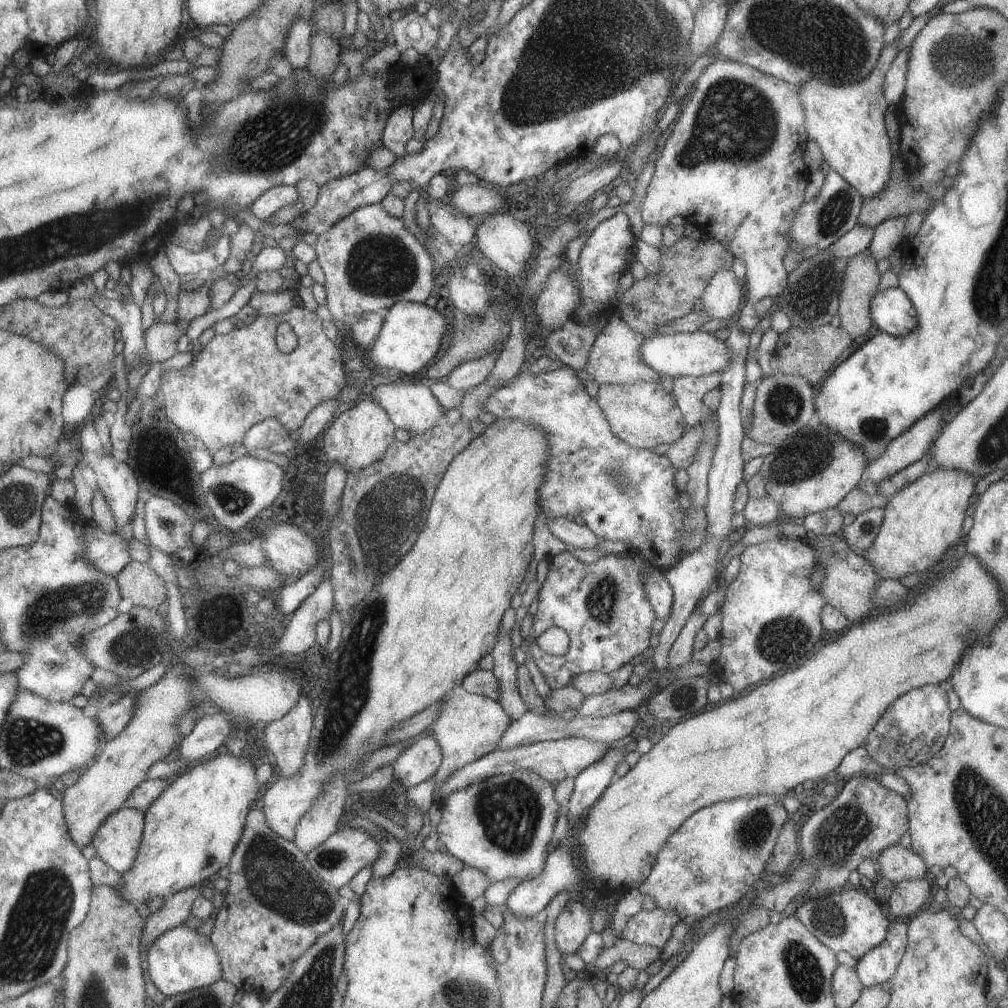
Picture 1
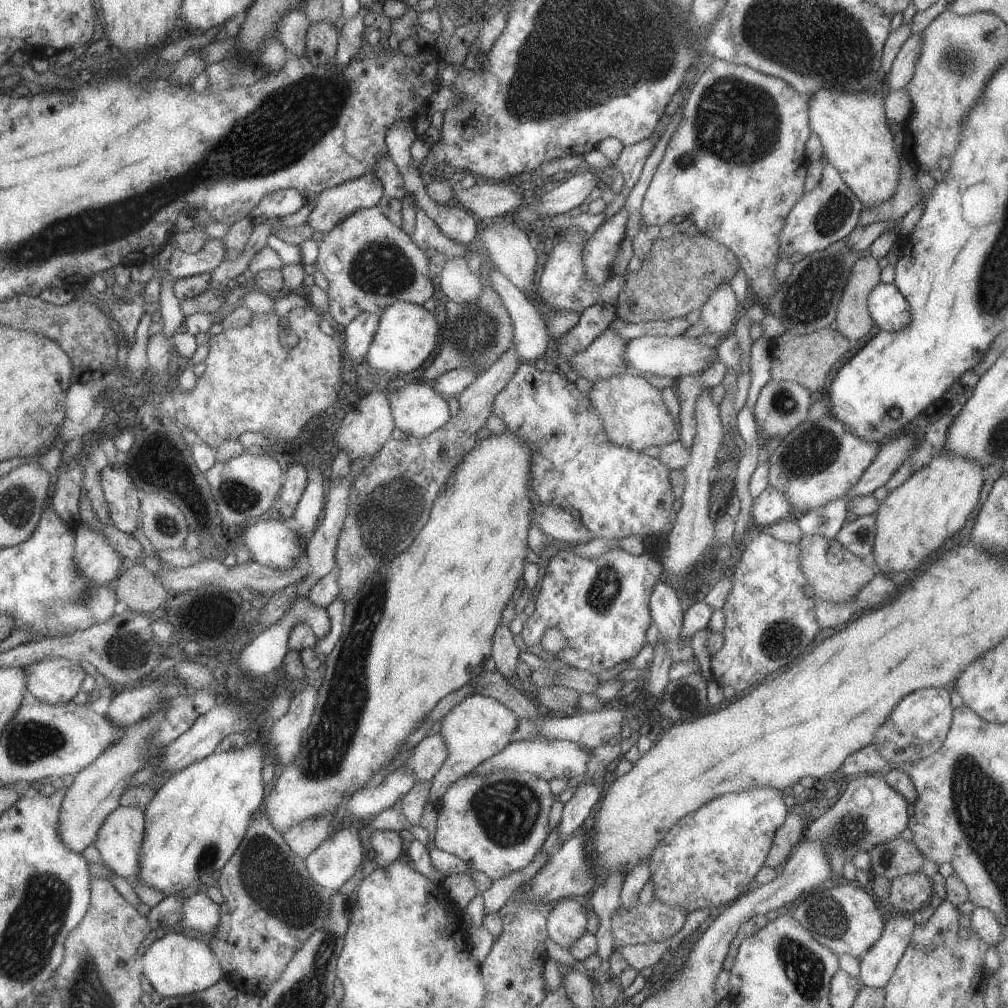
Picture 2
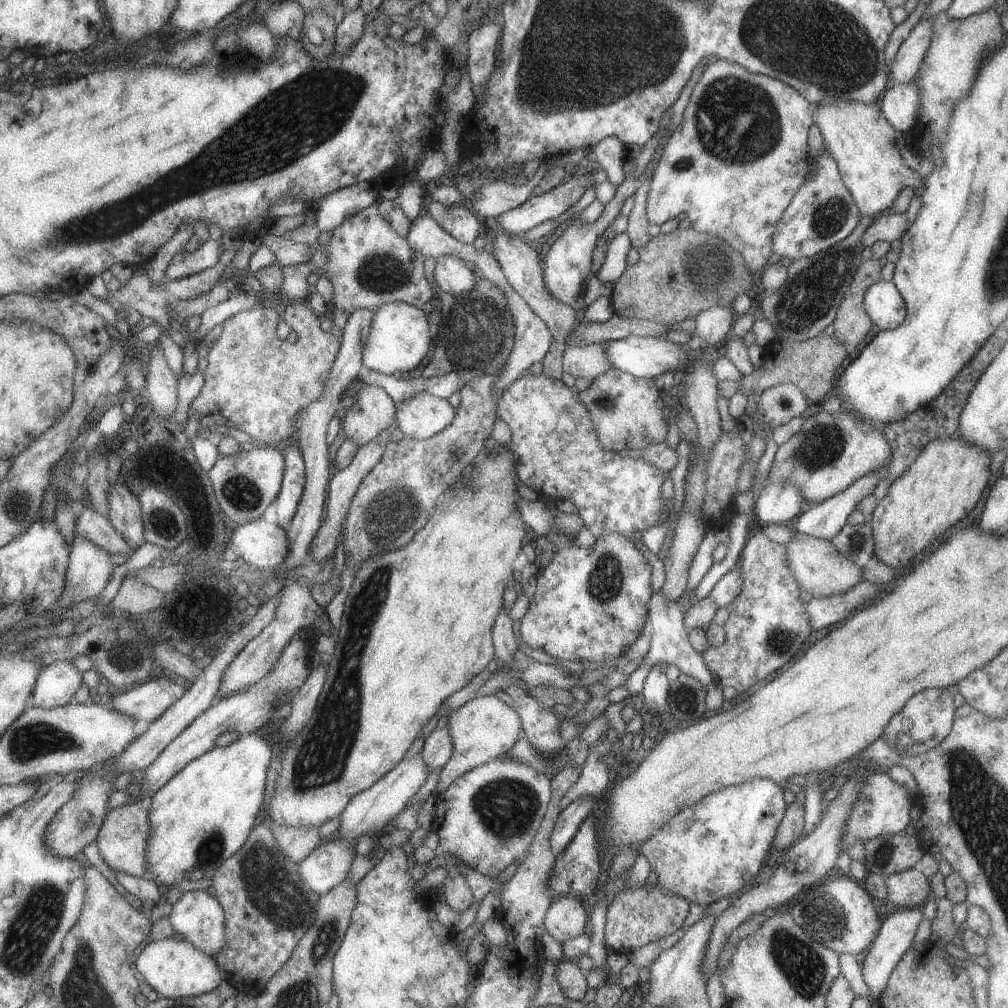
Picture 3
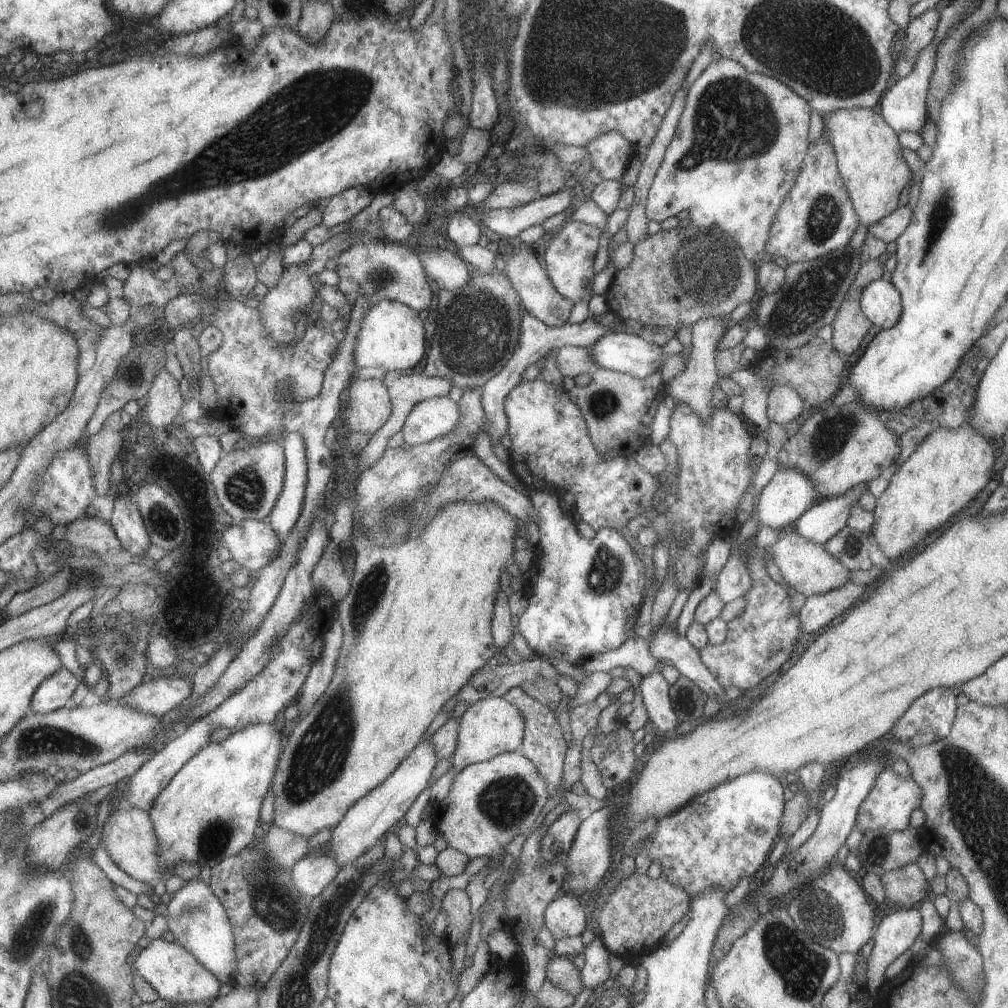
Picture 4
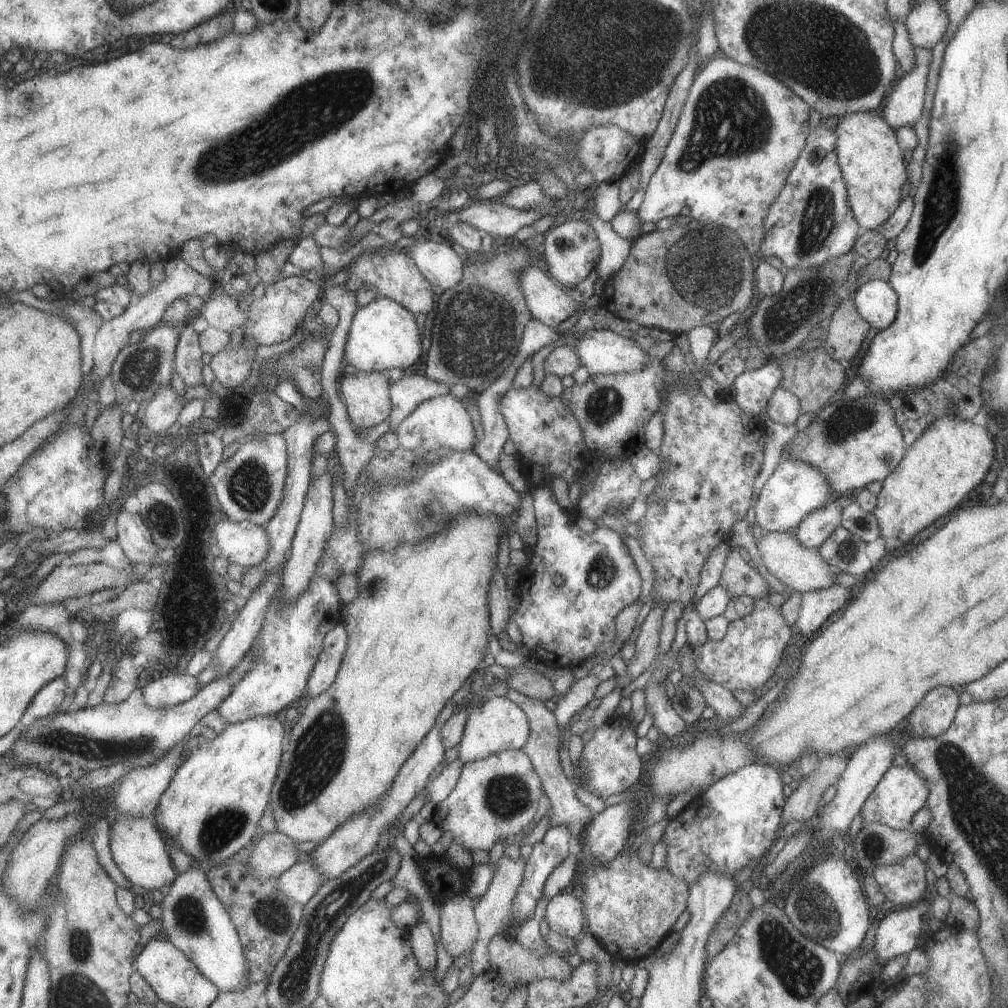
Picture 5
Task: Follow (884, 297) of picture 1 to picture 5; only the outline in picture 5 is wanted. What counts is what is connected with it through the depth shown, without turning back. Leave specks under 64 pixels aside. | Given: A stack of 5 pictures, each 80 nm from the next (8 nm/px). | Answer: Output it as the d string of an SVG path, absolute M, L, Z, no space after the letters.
M881 279L868 280L857 288L854 303L859 316L880 331L893 322L898 309L896 292Z

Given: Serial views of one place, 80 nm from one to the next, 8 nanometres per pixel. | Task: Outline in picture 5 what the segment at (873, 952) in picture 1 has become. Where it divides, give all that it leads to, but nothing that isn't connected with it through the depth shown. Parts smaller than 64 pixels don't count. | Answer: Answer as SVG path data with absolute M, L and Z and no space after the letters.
M914 905L895 910L878 922L873 950L880 965L914 948L921 932L921 916L920 905Z

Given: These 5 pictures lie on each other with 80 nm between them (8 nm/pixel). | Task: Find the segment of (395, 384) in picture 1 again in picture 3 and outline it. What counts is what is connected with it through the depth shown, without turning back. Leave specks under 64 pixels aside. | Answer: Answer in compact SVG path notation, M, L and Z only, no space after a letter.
M417 392L394 412L395 427L404 437L421 441L447 428L455 418L455 408L446 399Z

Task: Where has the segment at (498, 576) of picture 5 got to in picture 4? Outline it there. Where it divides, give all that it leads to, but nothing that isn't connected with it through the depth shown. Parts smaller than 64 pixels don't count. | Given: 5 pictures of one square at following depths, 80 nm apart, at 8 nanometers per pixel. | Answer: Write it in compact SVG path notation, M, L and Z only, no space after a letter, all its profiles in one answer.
M500 590L496 593L490 629L494 646L497 651L503 652L511 643L513 636L514 617L508 607L508 598Z

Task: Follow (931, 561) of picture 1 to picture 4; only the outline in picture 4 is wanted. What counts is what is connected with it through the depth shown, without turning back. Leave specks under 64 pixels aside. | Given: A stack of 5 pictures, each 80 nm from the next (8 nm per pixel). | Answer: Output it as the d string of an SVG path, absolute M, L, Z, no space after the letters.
M969 425L955 430L935 429L918 444L892 474L888 485L876 498L870 536L891 564L899 564L903 552L915 548L923 538L939 526L947 525L956 514L967 510L967 502L975 498L991 478L993 445Z

